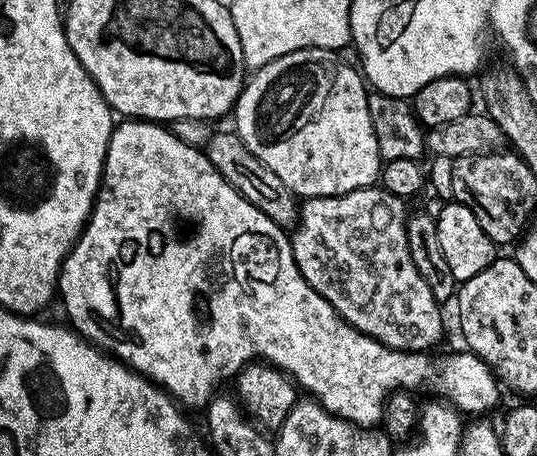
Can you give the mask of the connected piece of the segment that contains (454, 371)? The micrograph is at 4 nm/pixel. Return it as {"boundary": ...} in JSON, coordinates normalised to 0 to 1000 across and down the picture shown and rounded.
{"boundary":[[[235,259],[225,265],[214,279],[212,292],[205,298],[205,309],[201,311],[201,329],[197,331],[197,344],[194,346],[194,364],[190,366],[190,401],[182,408],[182,436],[175,443],[175,456],[168,465],[168,474],[160,482],[160,493],[153,498],[153,509],[145,518],[145,524],[138,529],[130,539],[130,555],[123,561],[123,572],[115,579],[115,590],[108,596],[108,636],[106,647],[115,649],[115,667],[123,673],[123,693],[128,708],[134,713],[140,728],[153,739],[155,746],[166,746],[177,763],[188,763],[192,772],[212,783],[214,789],[225,789],[229,798],[238,800],[250,814],[263,820],[263,825],[272,827],[274,833],[287,836],[296,851],[302,851],[315,868],[324,871],[326,879],[341,897],[356,899],[354,895],[369,895],[369,899],[382,897],[384,888],[399,875],[402,862],[408,857],[406,851],[413,840],[423,833],[423,838],[434,836],[443,822],[443,814],[451,809],[456,798],[471,798],[475,792],[482,789],[503,800],[505,807],[520,807],[523,816],[531,816],[542,833],[547,836],[549,844],[564,862],[575,864],[583,875],[590,877],[592,884],[601,886],[613,904],[626,908],[633,917],[641,917],[648,925],[665,930],[670,939],[687,939],[691,934],[702,932],[711,919],[711,904],[719,897],[719,879],[726,875],[728,866],[743,855],[773,855],[771,851],[795,851],[801,860],[810,860],[810,871],[829,873],[840,888],[851,890],[862,906],[883,904],[888,895],[898,895],[905,886],[905,840],[916,833],[916,818],[911,807],[899,803],[898,787],[883,779],[881,772],[873,768],[860,768],[860,774],[845,772],[840,781],[801,781],[808,776],[795,776],[793,772],[747,772],[736,763],[724,763],[715,759],[704,746],[695,746],[691,737],[680,737],[670,724],[663,724],[652,708],[646,706],[637,693],[629,689],[624,675],[613,667],[607,656],[590,640],[588,634],[579,627],[570,612],[559,601],[559,592],[551,583],[547,572],[547,553],[540,544],[540,518],[534,515],[527,502],[520,500],[514,487],[507,487],[507,478],[499,478],[495,471],[482,461],[477,452],[469,452],[469,443],[462,443],[454,436],[449,425],[426,401],[419,390],[410,384],[404,373],[395,364],[395,355],[382,338],[382,331],[374,322],[345,316],[335,311],[335,303],[328,303],[320,292],[317,292],[315,279],[304,276],[294,268],[274,268],[255,259]]]}

